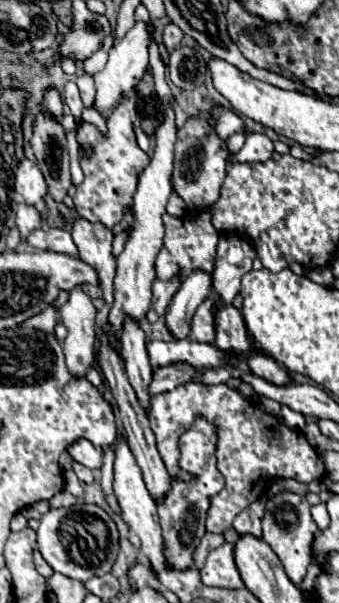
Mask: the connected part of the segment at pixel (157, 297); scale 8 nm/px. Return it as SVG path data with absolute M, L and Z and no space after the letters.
M176 278L174 280L168 280L168 282L156 280L152 284L152 308L146 314L146 320L148 322L156 322L168 310L168 304L170 304L172 296L176 294L178 286L180 286L180 282Z

